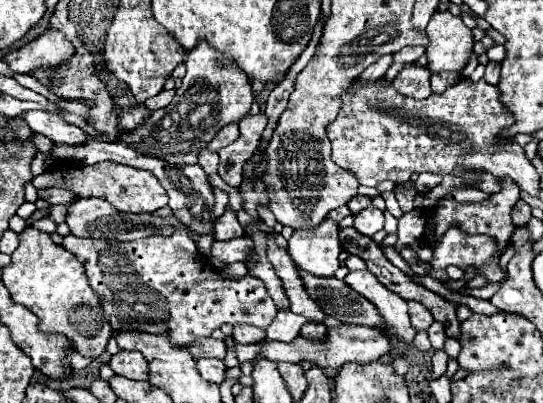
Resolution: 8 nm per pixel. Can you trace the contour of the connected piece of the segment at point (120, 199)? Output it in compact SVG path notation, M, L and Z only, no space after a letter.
M65 162L65 174L61 174L61 170L55 172L45 172L41 176L33 178L33 186L37 190L41 188L67 188L77 192L81 198L103 198L109 204L117 206L117 210L123 212L155 212L163 206L167 206L167 194L163 190L163 186L157 182L157 178L153 178L153 174L149 172L141 172L141 170L133 170L129 166L121 166L115 162L99 162L93 166L79 166L75 162Z

